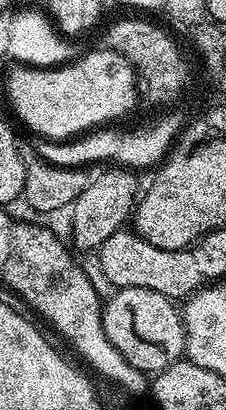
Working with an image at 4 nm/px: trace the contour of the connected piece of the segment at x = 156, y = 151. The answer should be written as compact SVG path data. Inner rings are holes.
M169 112L151 124L141 124L131 128L121 128L122 125L119 124L108 124L66 141L36 137L32 151L41 160L59 165L60 168L85 168L87 164L103 162L102 164L112 164L130 170L149 167L152 169L164 161L165 156L172 149L173 141L179 137L186 123L186 117L183 118L181 113Z

